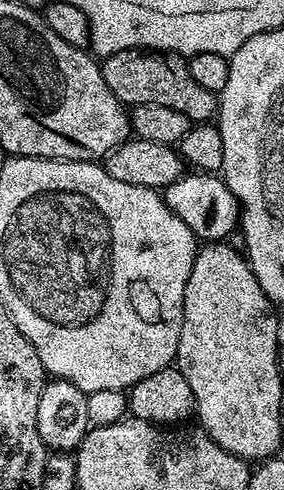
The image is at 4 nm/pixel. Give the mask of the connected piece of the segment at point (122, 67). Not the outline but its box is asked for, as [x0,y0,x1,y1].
[102,48,216,122]

